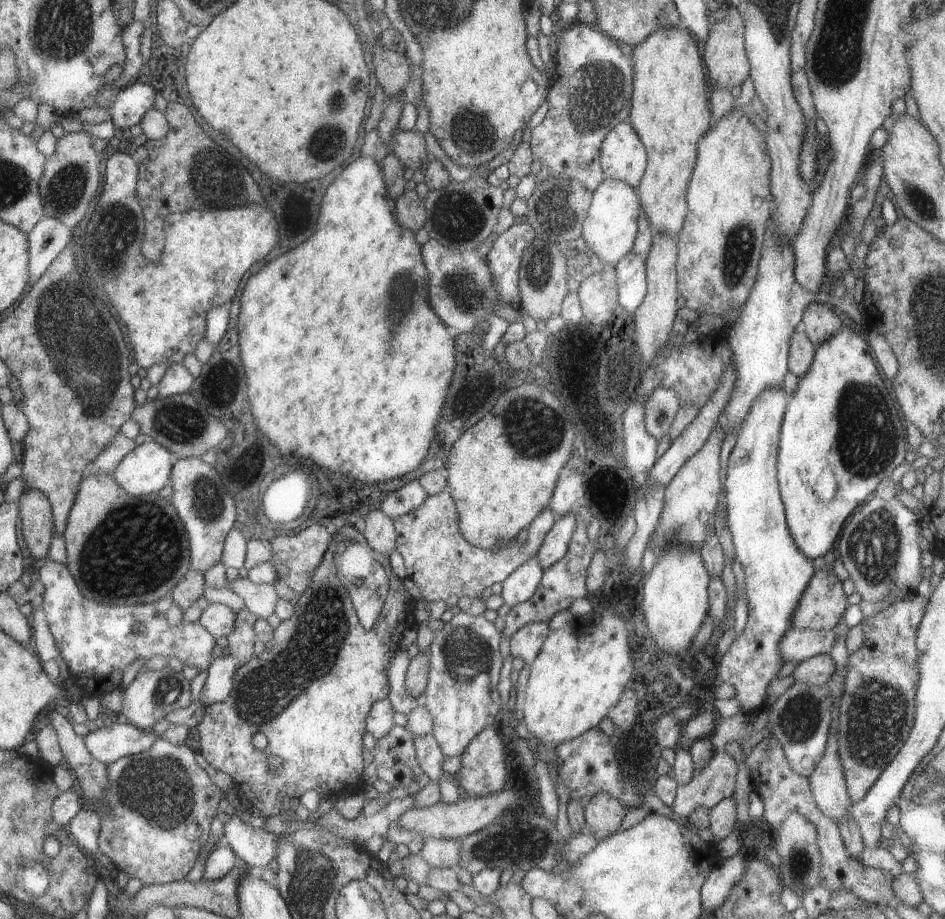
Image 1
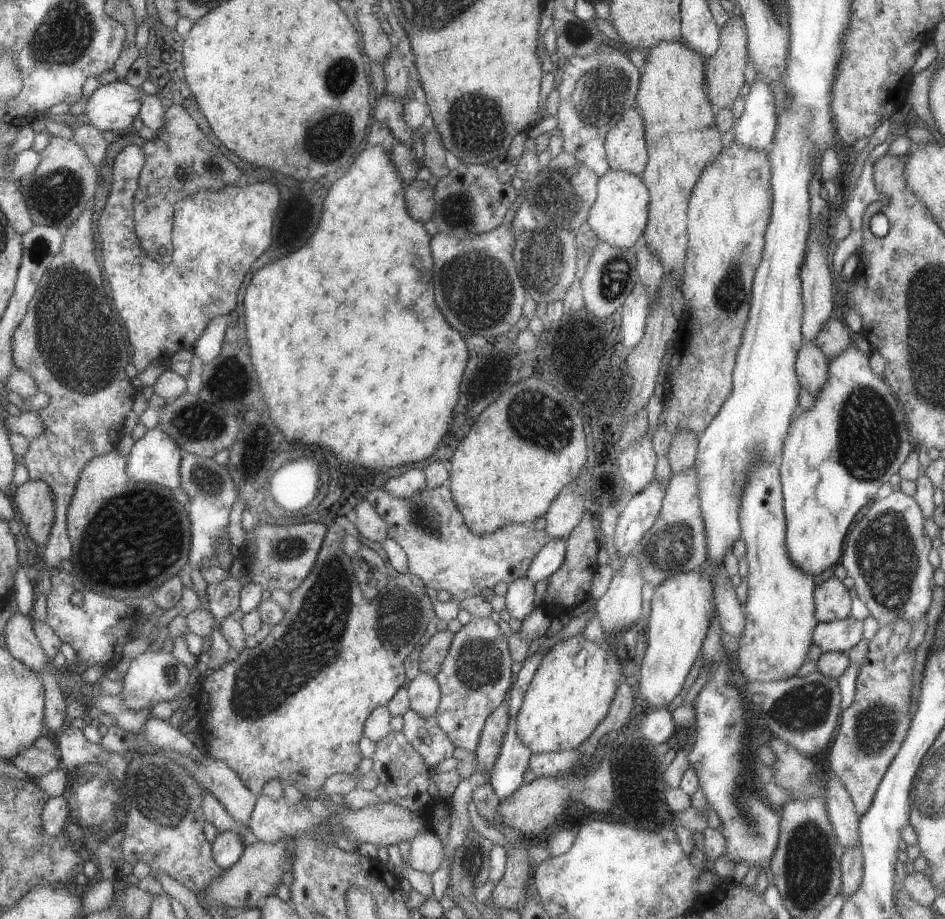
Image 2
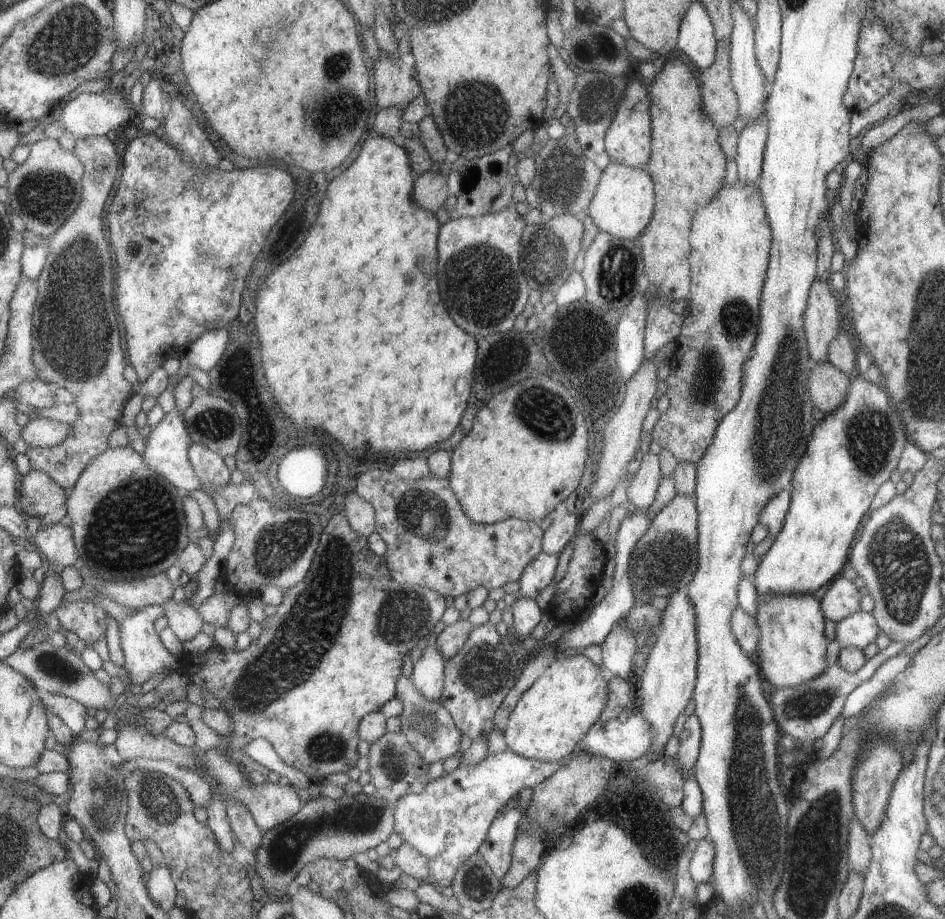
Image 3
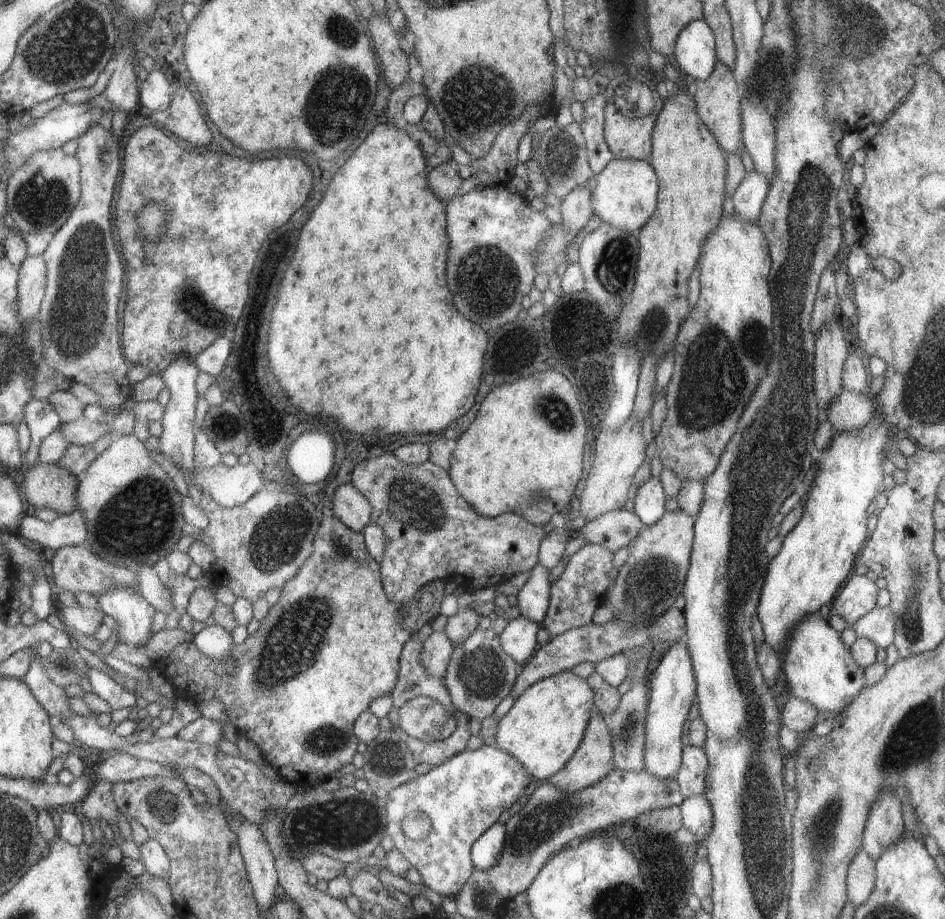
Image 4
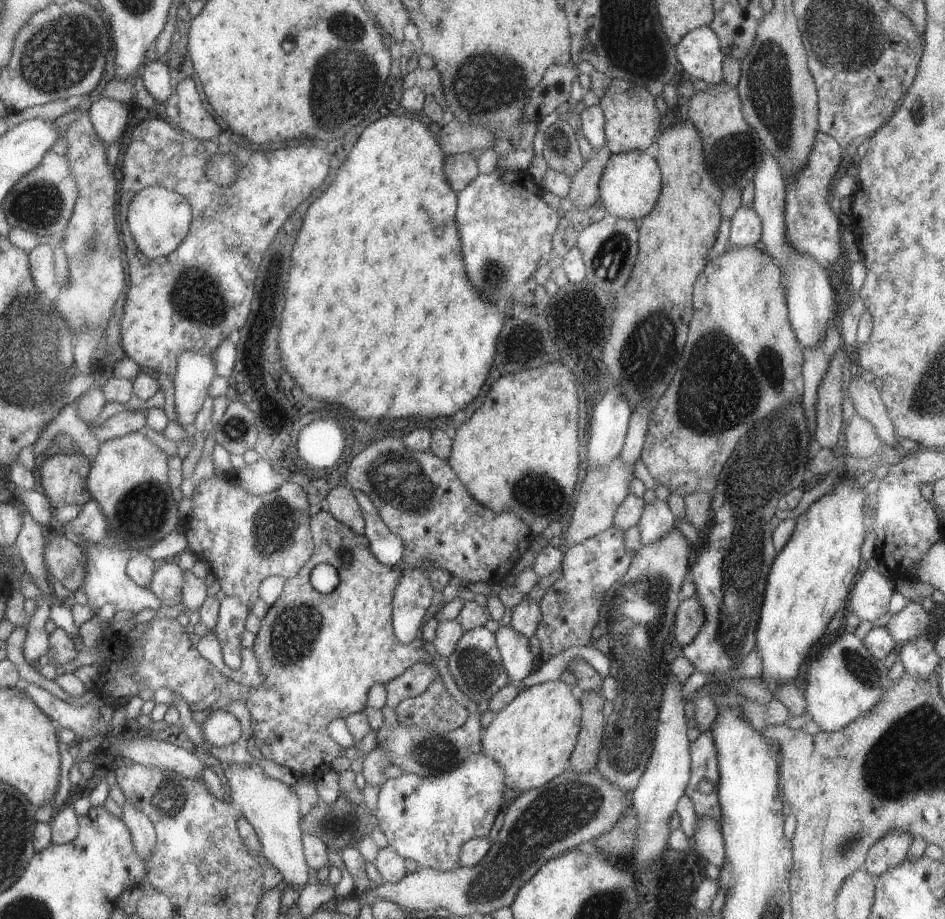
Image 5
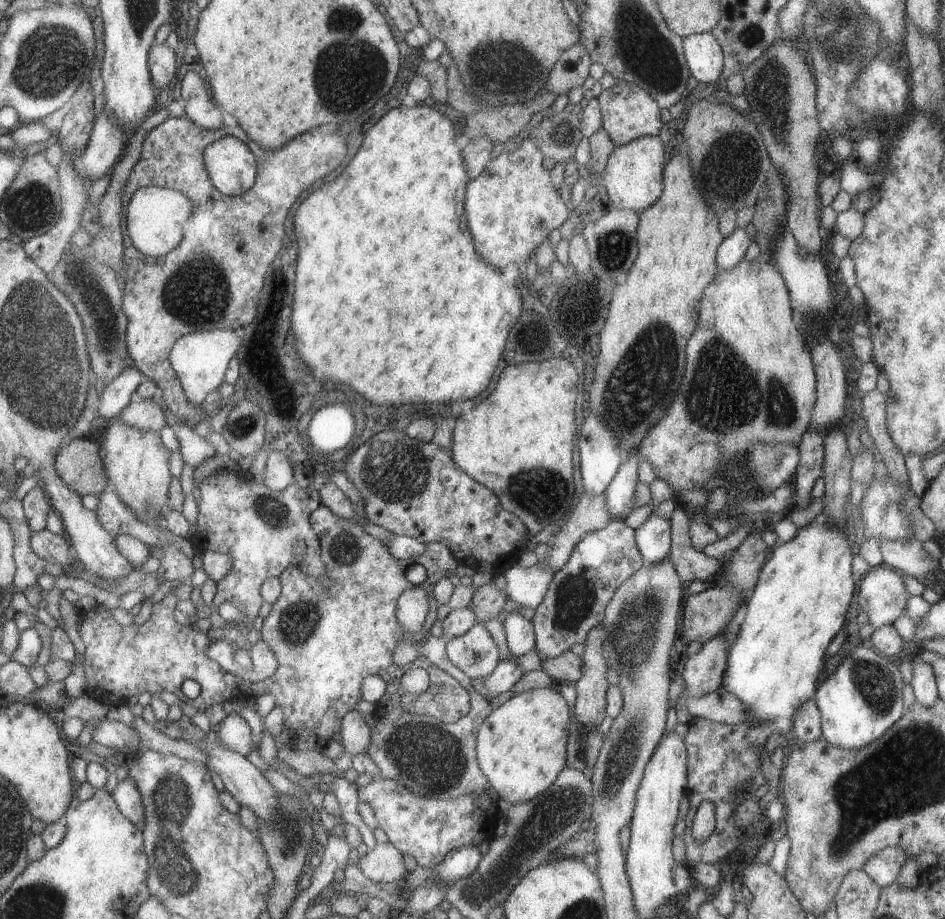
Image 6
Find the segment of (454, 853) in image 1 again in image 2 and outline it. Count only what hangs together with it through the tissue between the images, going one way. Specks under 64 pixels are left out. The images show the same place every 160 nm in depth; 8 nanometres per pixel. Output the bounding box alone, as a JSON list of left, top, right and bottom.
[409,828,443,875]

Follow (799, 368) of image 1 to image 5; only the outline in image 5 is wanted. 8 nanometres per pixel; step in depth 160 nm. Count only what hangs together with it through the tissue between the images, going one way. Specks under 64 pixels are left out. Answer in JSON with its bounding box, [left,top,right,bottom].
[843,412,882,458]

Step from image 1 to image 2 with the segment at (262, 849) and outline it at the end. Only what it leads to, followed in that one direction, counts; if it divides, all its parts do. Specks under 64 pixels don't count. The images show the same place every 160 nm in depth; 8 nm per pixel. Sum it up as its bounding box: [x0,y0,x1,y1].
[201,792,256,846]

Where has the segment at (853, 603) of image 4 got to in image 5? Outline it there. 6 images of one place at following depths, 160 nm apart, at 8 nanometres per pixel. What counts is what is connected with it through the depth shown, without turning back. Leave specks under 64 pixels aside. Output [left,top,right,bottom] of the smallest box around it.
[846,569,894,622]

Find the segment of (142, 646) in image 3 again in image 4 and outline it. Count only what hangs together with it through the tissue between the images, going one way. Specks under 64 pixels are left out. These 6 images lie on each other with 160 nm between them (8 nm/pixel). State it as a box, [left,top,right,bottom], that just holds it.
[96,587,156,648]

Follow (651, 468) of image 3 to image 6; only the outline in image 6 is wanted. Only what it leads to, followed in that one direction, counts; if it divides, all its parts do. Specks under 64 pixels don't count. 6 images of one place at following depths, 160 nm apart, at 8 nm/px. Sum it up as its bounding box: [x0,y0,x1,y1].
[634,513,670,564]

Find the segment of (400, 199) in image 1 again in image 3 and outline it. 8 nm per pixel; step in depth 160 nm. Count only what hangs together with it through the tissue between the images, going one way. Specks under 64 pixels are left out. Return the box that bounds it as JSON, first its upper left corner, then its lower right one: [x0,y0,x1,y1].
[413,172,447,213]

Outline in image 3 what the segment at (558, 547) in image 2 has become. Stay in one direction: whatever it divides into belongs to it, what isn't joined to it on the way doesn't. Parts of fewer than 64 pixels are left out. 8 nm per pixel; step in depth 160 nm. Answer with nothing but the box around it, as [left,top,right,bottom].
[518,551,559,598]

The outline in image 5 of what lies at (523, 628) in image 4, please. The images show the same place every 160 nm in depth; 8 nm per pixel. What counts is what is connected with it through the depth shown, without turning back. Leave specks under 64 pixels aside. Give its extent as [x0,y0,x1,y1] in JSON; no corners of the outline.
[493,625,533,684]

